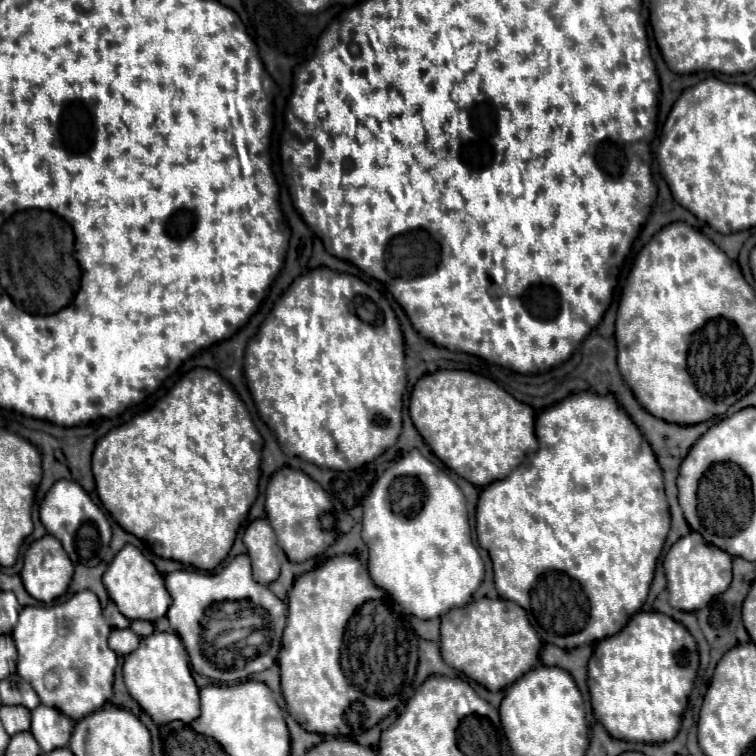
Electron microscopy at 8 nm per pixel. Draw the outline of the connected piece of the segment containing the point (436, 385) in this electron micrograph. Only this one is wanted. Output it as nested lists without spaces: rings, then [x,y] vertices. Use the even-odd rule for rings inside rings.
[[[438,370],[434,374],[422,376],[410,396],[410,418],[436,458],[442,460],[460,478],[466,478],[480,488],[494,480],[506,478],[528,454],[536,452],[538,448],[534,432],[536,412],[528,404],[518,402],[514,396],[502,390],[494,380],[466,370]]]

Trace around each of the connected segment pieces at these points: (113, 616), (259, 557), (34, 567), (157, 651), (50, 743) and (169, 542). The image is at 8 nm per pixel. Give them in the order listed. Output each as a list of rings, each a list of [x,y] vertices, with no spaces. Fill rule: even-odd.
[[[112,602],[106,606],[104,616],[106,616],[106,622],[108,622],[112,628],[128,628],[128,626],[130,626],[130,620],[124,618],[124,616],[118,612],[116,604],[112,604]]]
[[[266,518],[254,520],[244,530],[244,546],[252,560],[252,574],[258,584],[270,584],[280,576],[280,556],[276,536]]]
[[[46,534],[30,544],[20,576],[30,596],[40,602],[52,602],[68,590],[74,564],[68,560],[60,540]]]
[[[154,632],[152,636],[142,638],[140,648],[124,660],[124,682],[130,696],[160,726],[174,720],[192,722],[200,716],[198,686],[192,678],[188,652],[176,634]]]
[[[40,704],[32,710],[32,734],[40,744],[42,752],[52,752],[56,748],[68,746],[68,736],[72,734],[74,722],[60,710]]]
[[[194,368],[192,372],[188,372],[152,410],[134,416],[130,422],[110,430],[98,444],[92,456],[92,472],[96,478],[96,490],[98,496],[104,504],[104,508],[110,512],[110,516],[130,534],[134,534],[136,538],[144,540],[150,544],[150,548],[154,550],[154,554],[158,554],[160,558],[168,558],[168,560],[176,560],[188,566],[194,566],[198,570],[208,570],[212,572],[230,552],[236,532],[242,524],[242,520],[248,516],[250,506],[256,500],[258,494],[258,480],[260,480],[260,456],[262,456],[262,436],[258,434],[258,430],[254,428],[254,422],[246,410],[246,406],[242,404],[240,396],[234,392],[234,388],[222,380],[214,370],[210,368]]]

